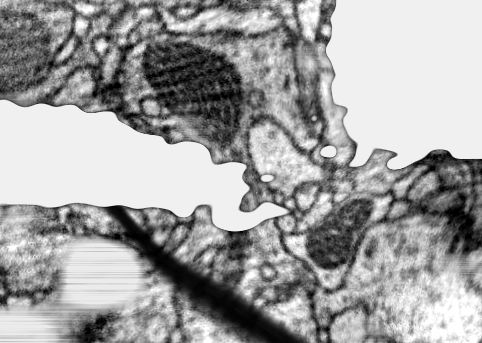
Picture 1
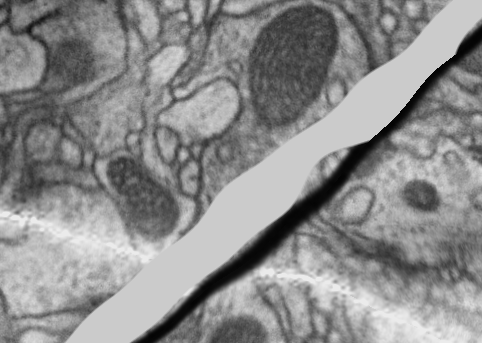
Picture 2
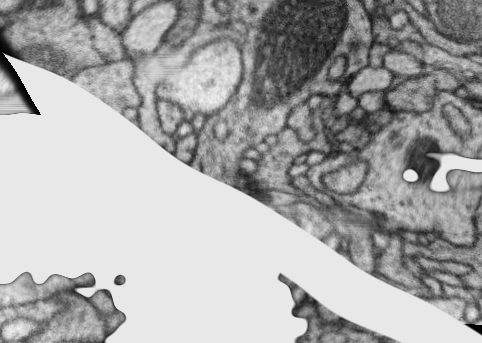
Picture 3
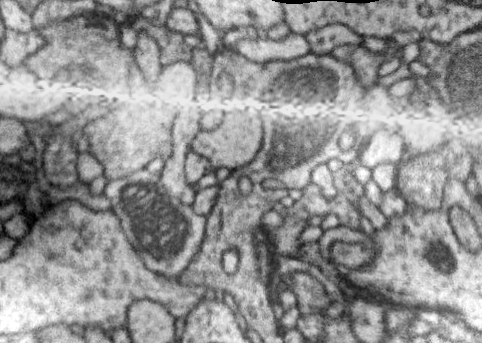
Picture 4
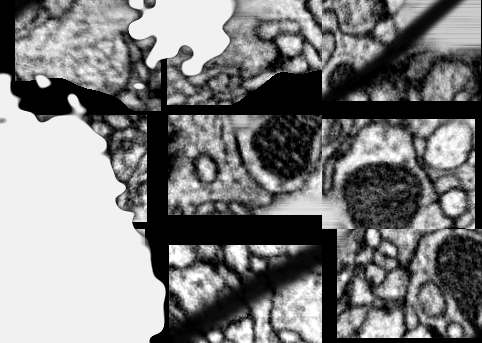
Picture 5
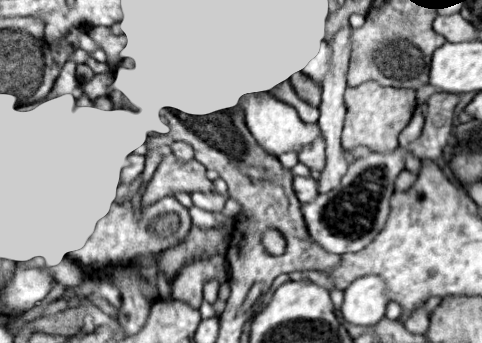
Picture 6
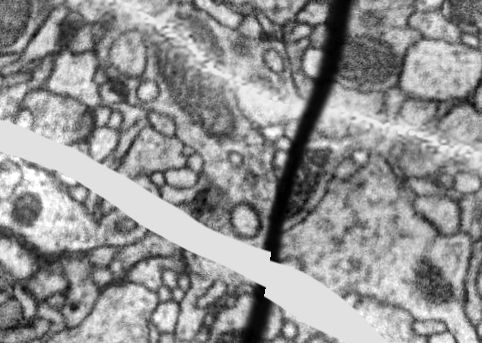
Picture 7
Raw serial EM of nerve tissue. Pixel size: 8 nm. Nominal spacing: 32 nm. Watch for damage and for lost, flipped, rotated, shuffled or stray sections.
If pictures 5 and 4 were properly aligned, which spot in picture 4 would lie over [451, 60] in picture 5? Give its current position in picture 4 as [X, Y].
[299, 268]

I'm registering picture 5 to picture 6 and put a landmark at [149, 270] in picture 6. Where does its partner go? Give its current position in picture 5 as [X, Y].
[395, 76]

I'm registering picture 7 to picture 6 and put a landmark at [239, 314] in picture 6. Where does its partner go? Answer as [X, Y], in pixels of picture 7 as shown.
[200, 305]

